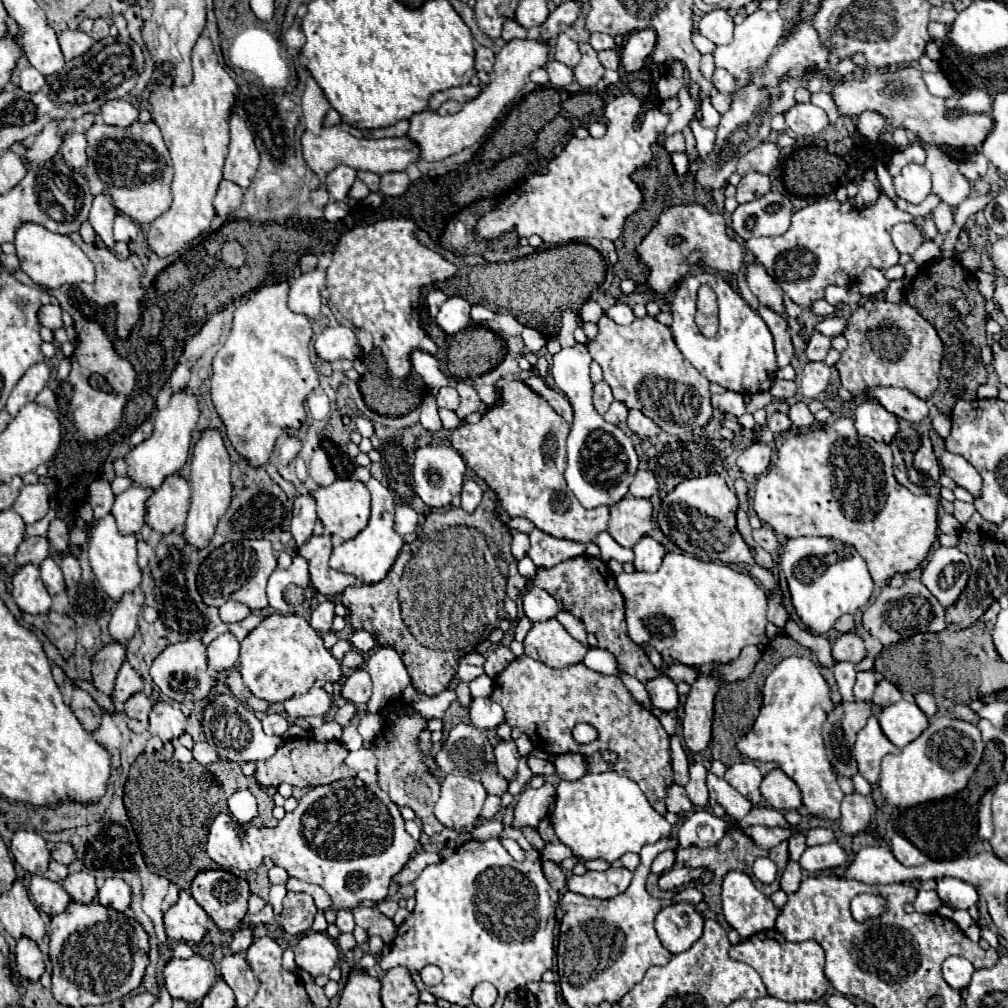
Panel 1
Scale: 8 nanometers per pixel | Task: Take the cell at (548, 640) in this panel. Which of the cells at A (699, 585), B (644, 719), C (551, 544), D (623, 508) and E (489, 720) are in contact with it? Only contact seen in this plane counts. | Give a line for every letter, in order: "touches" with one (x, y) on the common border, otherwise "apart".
A: apart
B: touches (550, 666)
C: apart
D: apart
E: apart

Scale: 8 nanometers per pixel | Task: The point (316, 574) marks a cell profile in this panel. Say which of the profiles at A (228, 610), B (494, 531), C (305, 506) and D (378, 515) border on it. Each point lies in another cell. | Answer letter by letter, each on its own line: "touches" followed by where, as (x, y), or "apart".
A: apart
B: touches (348, 586)
C: touches (304, 542)
D: touches (339, 570)

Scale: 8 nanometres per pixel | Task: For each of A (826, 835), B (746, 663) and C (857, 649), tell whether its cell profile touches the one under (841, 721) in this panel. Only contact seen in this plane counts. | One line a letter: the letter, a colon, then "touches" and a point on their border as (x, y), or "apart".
A: apart
B: apart
C: apart

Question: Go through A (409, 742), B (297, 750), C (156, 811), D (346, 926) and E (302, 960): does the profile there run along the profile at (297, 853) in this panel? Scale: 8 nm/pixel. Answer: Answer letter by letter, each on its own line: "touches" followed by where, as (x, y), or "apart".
A: touches (388, 795)
B: touches (332, 782)
C: touches (207, 838)
D: touches (344, 908)
E: apart

